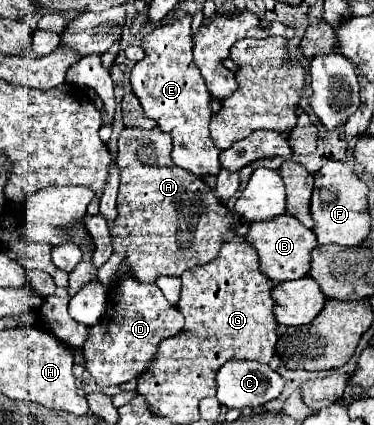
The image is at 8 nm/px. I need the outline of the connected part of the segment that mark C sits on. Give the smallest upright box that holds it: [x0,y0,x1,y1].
[216,359,284,409]

